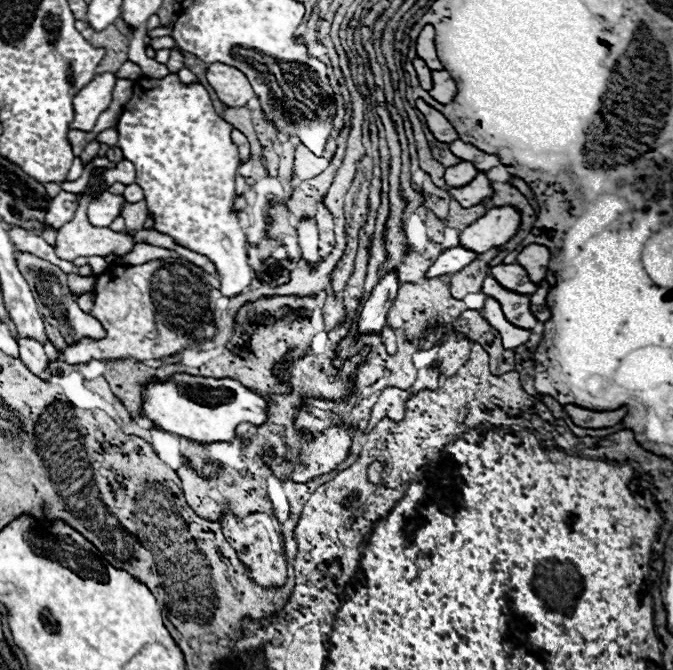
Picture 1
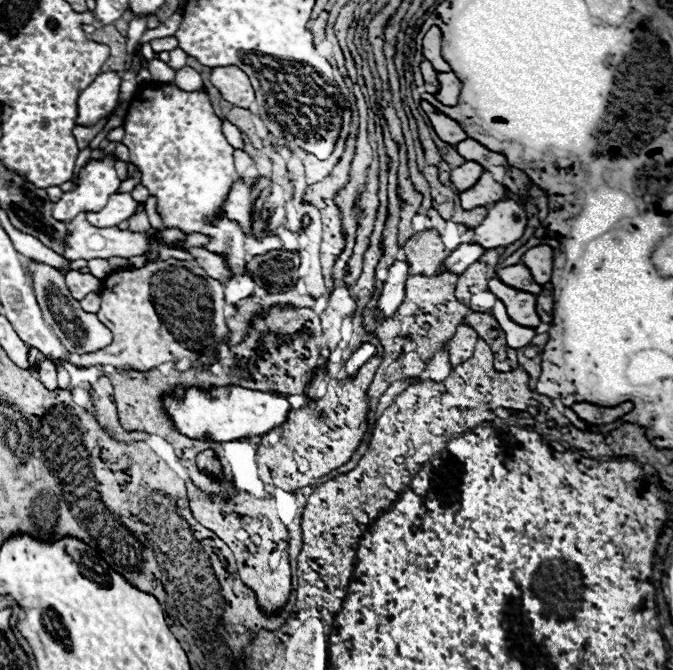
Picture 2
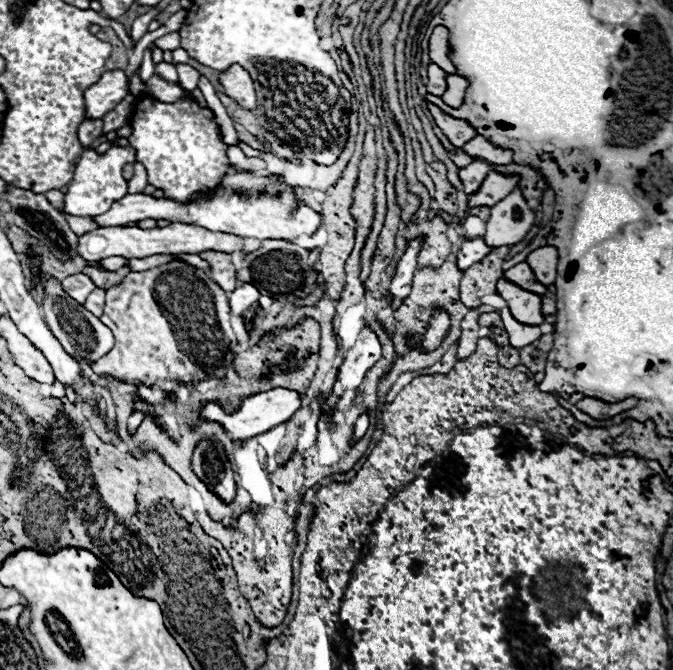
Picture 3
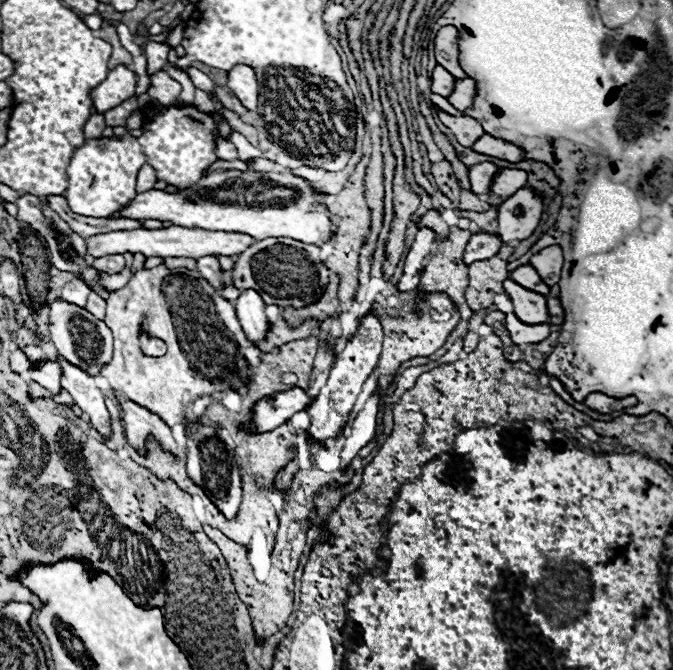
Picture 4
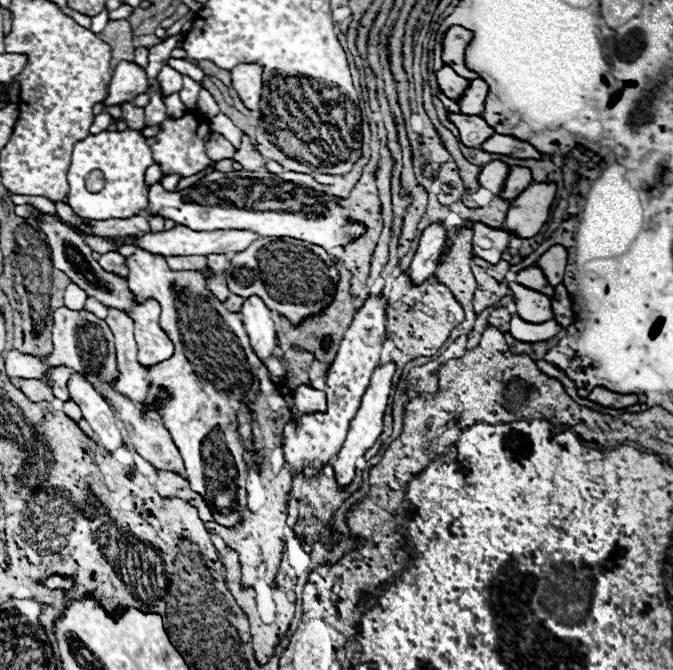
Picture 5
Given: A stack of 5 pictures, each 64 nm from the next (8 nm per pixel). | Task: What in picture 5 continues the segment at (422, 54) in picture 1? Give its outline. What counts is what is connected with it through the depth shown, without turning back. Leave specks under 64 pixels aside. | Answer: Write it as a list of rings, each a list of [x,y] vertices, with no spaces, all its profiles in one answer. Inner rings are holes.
[[[450,26],[448,32],[442,38],[442,62],[446,66],[450,66],[458,76],[464,76],[468,80],[472,80],[472,76],[476,76],[476,72],[470,72],[464,64],[464,48],[470,42],[472,32],[460,26]]]

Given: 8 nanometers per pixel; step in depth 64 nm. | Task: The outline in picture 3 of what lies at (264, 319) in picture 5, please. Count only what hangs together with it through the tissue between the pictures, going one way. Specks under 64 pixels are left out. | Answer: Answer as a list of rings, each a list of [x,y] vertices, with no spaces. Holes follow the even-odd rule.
[[[244,282],[244,284],[236,286],[234,292],[228,292],[228,302],[230,302],[232,312],[236,312],[240,318],[244,318],[244,322],[250,322],[252,306],[256,306],[256,302],[258,302],[258,290],[256,290],[256,286]]]

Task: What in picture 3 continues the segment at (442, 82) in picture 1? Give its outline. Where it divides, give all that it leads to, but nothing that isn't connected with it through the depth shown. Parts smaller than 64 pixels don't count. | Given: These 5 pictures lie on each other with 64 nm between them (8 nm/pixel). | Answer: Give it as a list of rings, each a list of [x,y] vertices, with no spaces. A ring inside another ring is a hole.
[[[448,74],[448,82],[446,82],[446,92],[440,96],[448,106],[458,108],[464,102],[464,90],[466,90],[468,82],[456,74]]]

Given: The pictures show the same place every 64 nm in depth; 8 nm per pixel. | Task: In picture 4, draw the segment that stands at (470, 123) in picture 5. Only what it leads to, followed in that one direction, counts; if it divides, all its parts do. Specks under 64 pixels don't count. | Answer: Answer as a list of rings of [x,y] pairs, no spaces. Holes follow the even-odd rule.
[[[434,108],[434,110],[436,110],[438,120],[440,120],[446,128],[452,130],[456,142],[458,142],[460,146],[464,146],[464,148],[470,148],[470,146],[474,144],[474,140],[484,134],[480,122],[472,120],[470,116],[450,116],[450,114],[442,112],[440,108]]]

